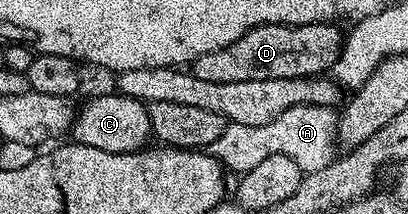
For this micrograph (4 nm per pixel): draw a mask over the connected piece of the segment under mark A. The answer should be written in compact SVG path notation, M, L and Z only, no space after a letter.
M297 105L293 109L285 109L277 121L269 121L269 125L237 125L228 123L225 133L217 137L217 141L209 149L228 172L242 173L253 169L253 165L261 165L265 157L284 155L293 157L304 173L325 169L337 158L335 143L339 139L339 125L336 112L330 107L321 105Z

